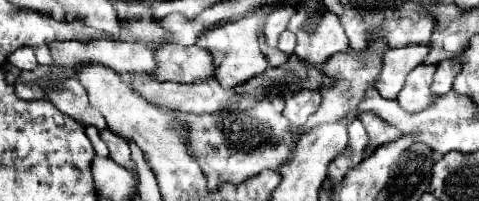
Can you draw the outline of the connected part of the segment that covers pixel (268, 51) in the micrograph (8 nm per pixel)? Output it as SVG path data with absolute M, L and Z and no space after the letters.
M261 35L261 51L263 51L263 55L267 57L269 65L283 65L283 63L289 59L289 55L281 53L279 49L271 49L271 47L267 47L265 41L263 41L263 35Z

